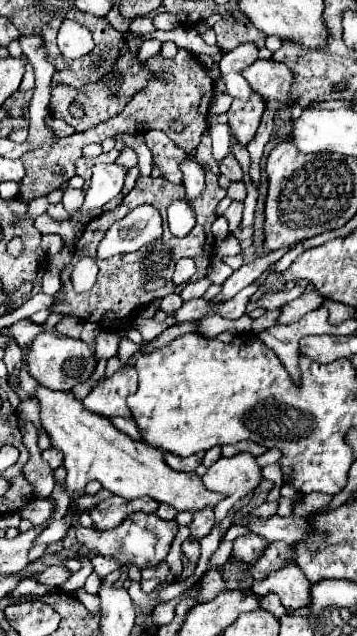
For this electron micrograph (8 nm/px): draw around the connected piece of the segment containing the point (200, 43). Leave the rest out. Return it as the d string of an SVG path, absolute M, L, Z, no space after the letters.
M178 27L172 31L156 30L152 33L139 35L139 43L143 43L148 39L157 39L161 42L173 41L179 48L185 48L191 51L194 55L223 55L224 52L218 47L218 45L209 46L199 36L198 32L194 28Z

